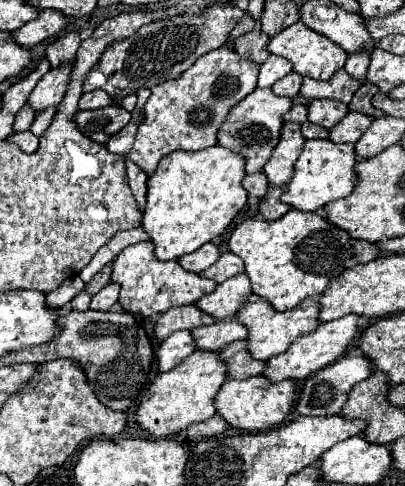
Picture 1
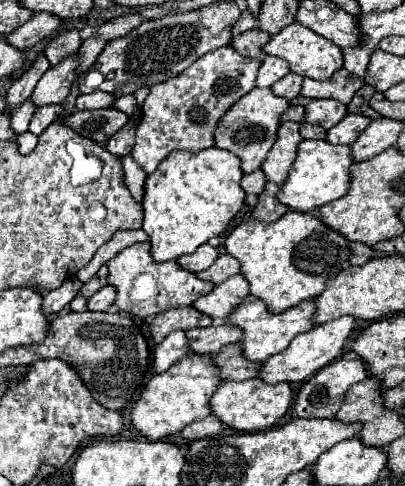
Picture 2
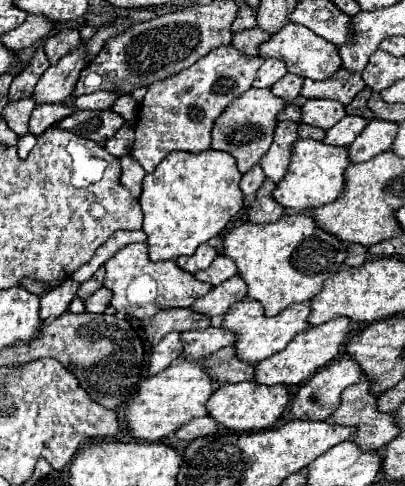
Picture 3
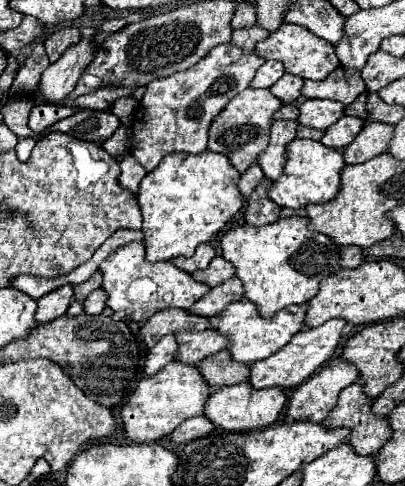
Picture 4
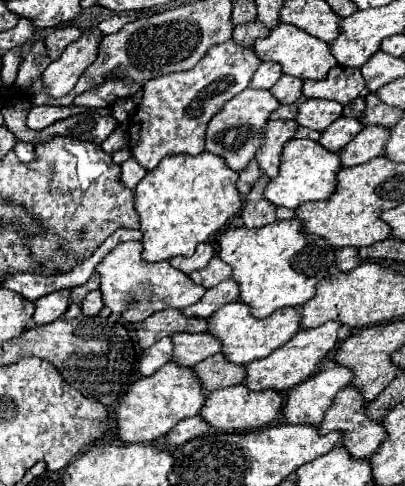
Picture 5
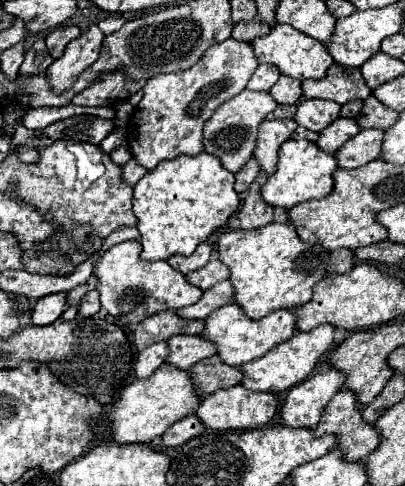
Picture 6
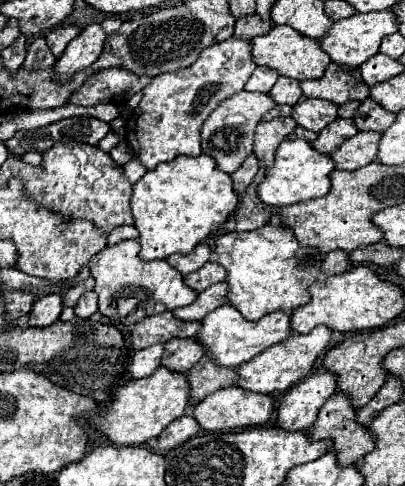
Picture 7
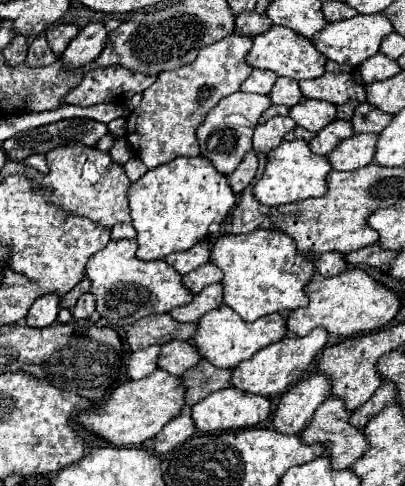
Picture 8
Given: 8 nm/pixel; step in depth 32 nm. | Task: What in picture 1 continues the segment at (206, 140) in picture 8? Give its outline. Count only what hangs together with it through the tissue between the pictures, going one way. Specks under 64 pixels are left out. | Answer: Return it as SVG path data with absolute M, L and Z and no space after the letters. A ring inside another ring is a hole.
M256 88L252 94L248 94L236 108L232 108L228 120L220 128L218 144L238 152L246 158L246 172L262 172L264 164L270 160L276 144L280 142L280 132L284 126L284 114L292 108L292 98L276 96L270 88Z

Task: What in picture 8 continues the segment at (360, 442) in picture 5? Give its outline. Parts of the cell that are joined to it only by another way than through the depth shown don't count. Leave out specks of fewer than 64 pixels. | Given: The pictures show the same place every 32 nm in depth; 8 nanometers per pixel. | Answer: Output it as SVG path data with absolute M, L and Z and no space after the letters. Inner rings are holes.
M328 398L316 410L316 416L312 418L312 424L302 432L304 440L308 440L308 442L328 444L328 448L326 448L324 454L332 456L332 466L334 468L350 468L370 448L370 442L366 440L364 432L360 428L356 428L354 424L350 424L350 416L352 416L352 412L346 408L344 400L340 400L340 398Z

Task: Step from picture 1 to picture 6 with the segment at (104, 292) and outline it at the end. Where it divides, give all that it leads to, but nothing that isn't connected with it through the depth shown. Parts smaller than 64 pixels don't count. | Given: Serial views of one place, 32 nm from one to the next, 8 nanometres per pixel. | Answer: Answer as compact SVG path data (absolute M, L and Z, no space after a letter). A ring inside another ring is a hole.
M96 290L88 292L80 302L80 316L94 316L100 310L100 294Z

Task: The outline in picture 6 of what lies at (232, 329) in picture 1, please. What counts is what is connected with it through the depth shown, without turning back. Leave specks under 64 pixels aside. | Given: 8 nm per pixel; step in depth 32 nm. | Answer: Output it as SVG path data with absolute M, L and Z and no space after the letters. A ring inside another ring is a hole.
M178 334L178 336L172 336L168 344L170 344L168 362L182 370L190 370L190 366L194 366L196 362L216 354L216 344L200 334L196 336Z

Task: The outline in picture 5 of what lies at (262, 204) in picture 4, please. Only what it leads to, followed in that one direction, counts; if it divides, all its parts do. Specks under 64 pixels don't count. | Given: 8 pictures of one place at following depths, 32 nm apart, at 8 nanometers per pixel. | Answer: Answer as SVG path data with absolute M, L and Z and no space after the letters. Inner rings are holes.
M262 173L250 194L246 196L246 206L242 210L242 220L246 228L258 228L276 222L276 206L264 197L264 188L270 179Z

